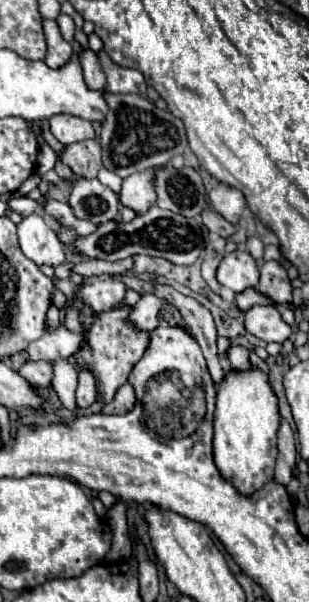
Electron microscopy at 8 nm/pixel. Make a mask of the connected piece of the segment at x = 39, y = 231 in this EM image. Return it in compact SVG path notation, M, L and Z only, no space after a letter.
M30 214L18 224L18 240L24 256L38 266L60 266L66 260L64 244L40 214Z

